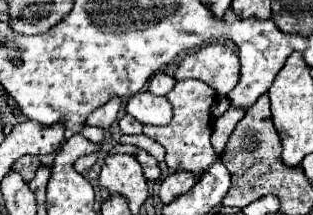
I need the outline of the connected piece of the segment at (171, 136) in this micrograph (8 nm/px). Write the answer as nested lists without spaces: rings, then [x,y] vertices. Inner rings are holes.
[[[182,80],[176,82],[176,88],[168,92],[168,100],[172,104],[172,120],[166,126],[144,126],[144,134],[156,140],[166,148],[166,164],[170,170],[190,170],[196,176],[206,172],[212,162],[218,160],[218,154],[214,152],[210,144],[212,124],[210,124],[210,108],[216,102],[216,92],[198,80]]]

